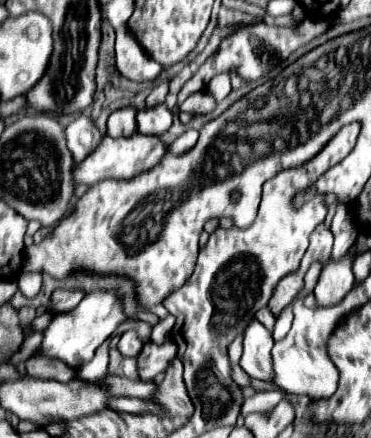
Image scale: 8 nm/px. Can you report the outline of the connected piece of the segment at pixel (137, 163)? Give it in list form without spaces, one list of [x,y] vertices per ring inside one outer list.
[[[131,135],[121,139],[103,137],[101,145],[83,161],[77,163],[77,169],[73,171],[73,177],[77,183],[95,185],[105,179],[129,179],[133,175],[139,175],[139,171],[149,171],[149,167],[155,167],[167,153],[167,145],[159,137],[147,137],[147,135]]]

